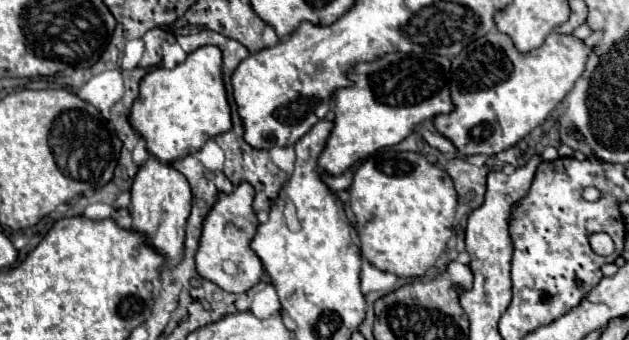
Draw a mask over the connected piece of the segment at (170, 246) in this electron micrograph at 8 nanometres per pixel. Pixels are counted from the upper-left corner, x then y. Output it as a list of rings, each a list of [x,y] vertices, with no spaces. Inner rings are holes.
[[[150,156],[144,166],[138,168],[138,174],[134,176],[132,182],[132,204],[130,204],[130,214],[132,214],[132,228],[138,232],[144,232],[148,242],[166,258],[178,258],[184,248],[184,228],[186,220],[190,216],[190,186],[188,180],[172,166],[160,162],[158,158]]]

